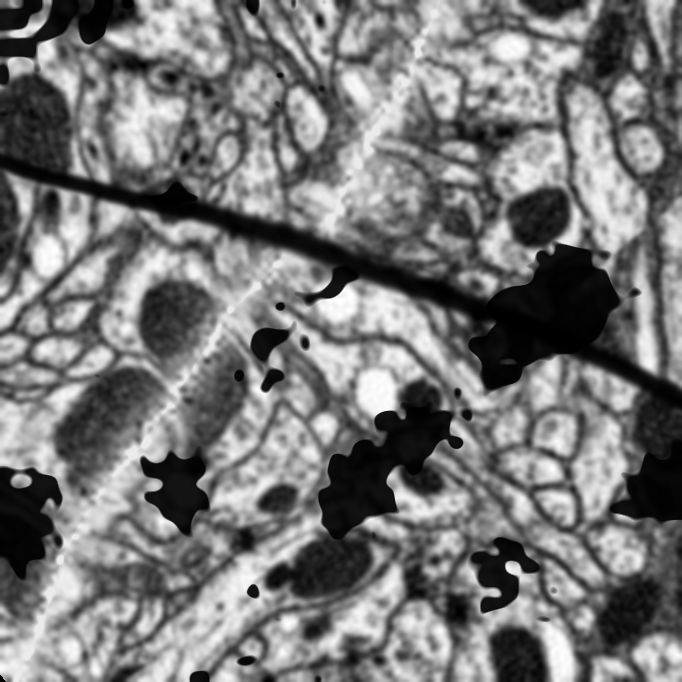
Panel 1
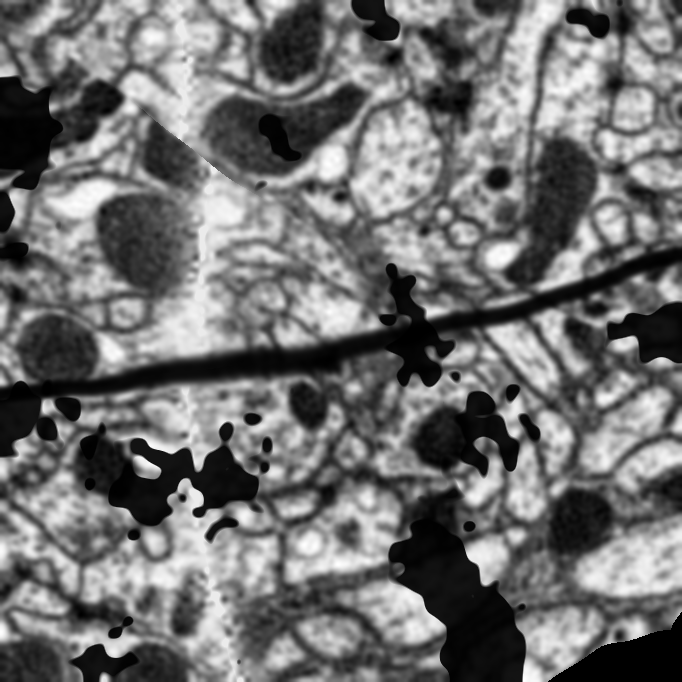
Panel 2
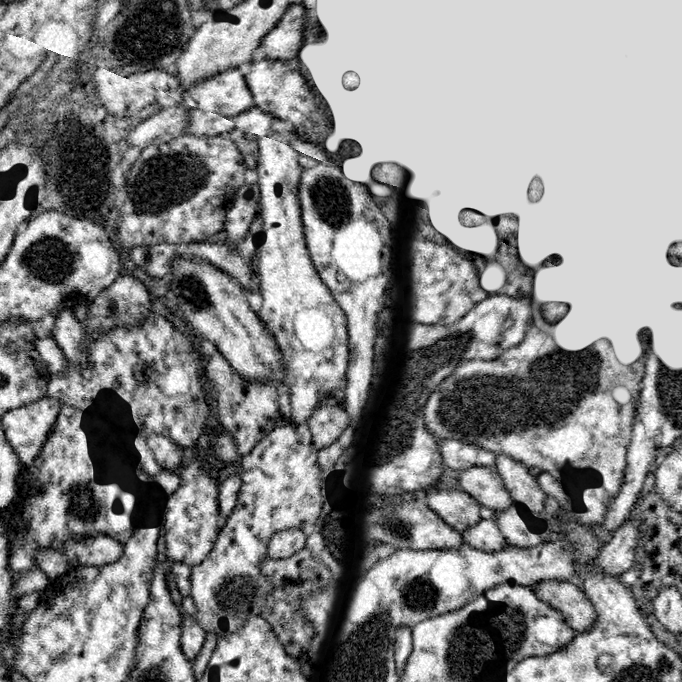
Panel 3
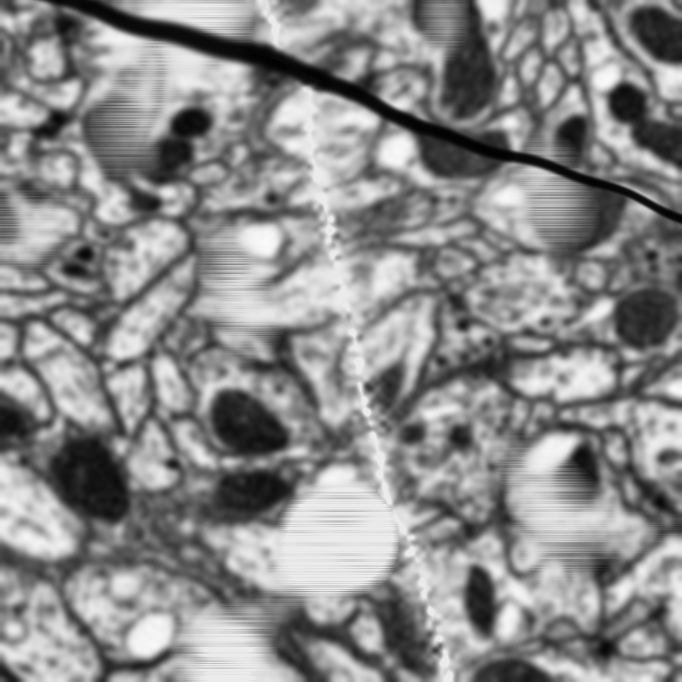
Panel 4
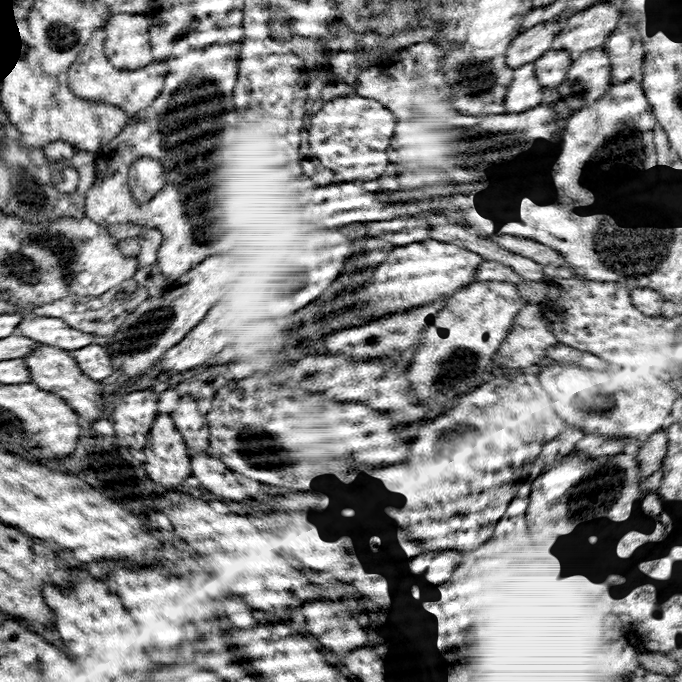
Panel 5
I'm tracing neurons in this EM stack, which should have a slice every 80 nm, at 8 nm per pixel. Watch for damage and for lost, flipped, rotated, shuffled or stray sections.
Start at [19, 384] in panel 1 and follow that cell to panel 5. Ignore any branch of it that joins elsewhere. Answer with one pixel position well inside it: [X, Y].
[526, 48]

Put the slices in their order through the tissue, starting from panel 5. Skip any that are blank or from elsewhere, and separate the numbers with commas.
5, 2, 4, 3, 1

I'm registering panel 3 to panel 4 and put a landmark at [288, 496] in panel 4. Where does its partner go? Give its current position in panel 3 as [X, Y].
[75, 210]

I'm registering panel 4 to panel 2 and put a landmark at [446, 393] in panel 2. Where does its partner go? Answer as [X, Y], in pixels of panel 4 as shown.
[238, 384]

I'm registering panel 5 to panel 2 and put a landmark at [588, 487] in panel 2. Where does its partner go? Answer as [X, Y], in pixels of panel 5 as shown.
[102, 441]

